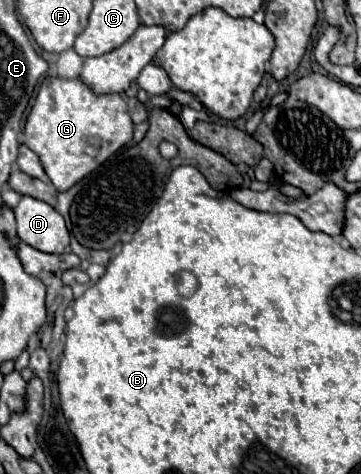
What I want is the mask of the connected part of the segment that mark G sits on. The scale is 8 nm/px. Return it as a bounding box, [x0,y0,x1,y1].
[26,78,132,192]

